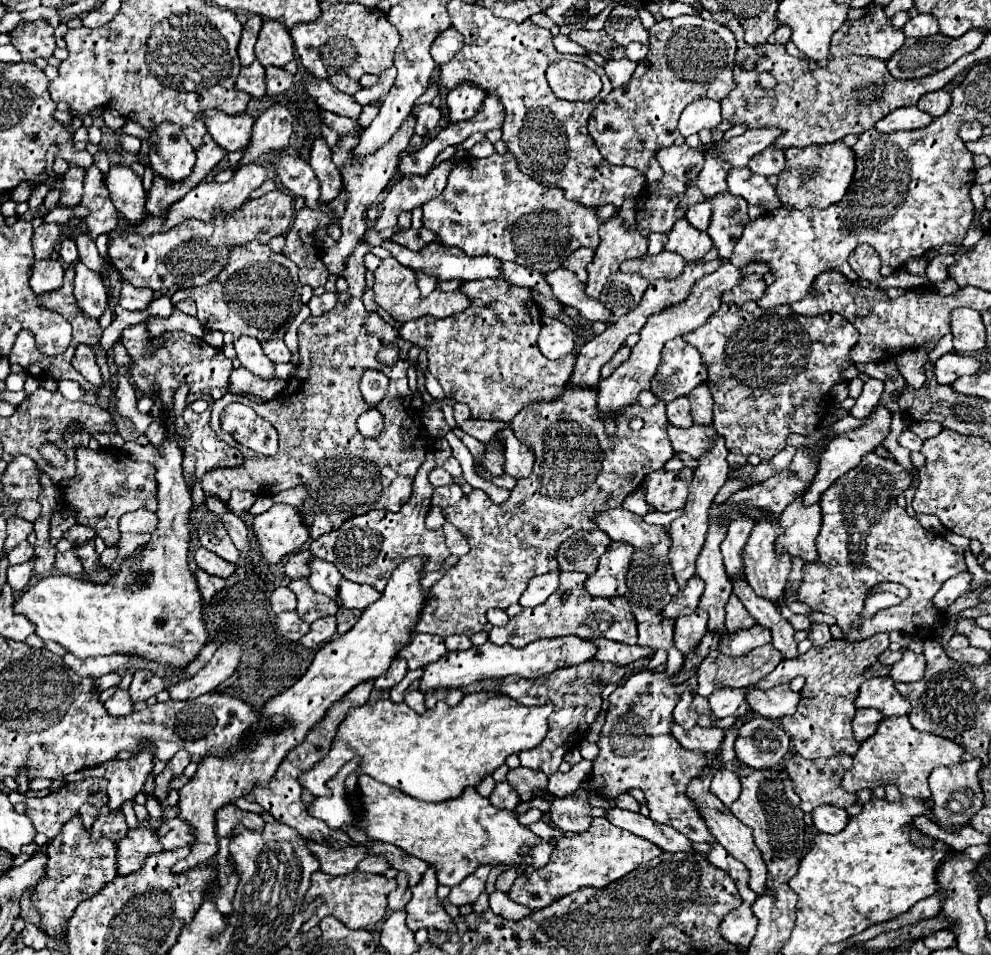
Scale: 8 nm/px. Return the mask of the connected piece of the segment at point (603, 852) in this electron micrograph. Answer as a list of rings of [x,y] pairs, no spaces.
[[[594,818],[586,832],[574,836],[560,836],[554,844],[556,848],[550,854],[550,862],[546,864],[546,868],[530,868],[530,864],[522,868],[522,872],[526,872],[526,878],[524,876],[516,878],[516,882],[508,890],[510,900],[532,910],[540,910],[574,890],[586,886],[604,888],[610,882],[632,872],[640,864],[646,864],[652,858],[660,856],[660,850],[654,844],[612,826],[606,818]]]

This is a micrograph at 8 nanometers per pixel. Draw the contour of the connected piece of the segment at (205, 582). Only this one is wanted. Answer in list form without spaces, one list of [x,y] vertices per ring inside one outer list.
[[[196,570],[196,580],[198,580],[200,592],[202,592],[202,596],[204,596],[204,600],[206,600],[206,602],[210,602],[210,600],[214,598],[214,594],[216,594],[216,592],[220,592],[220,590],[226,586],[226,582],[224,582],[222,578],[210,576],[210,574],[202,572],[202,570]]]

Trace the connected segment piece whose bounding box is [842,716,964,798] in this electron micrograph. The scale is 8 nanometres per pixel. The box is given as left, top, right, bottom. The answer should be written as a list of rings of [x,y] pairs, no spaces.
[[[908,716],[884,718],[868,740],[860,744],[860,750],[852,756],[854,764],[842,776],[842,788],[850,794],[860,792],[864,788],[876,788],[880,784],[896,784],[900,794],[912,798],[930,798],[928,776],[936,766],[958,764],[962,760],[962,746],[950,742],[946,738],[918,732],[908,722]]]

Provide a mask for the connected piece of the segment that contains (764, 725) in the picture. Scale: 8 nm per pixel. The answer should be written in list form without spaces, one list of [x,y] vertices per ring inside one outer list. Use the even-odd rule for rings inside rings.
[[[754,716],[738,728],[738,736],[734,740],[736,758],[754,770],[776,768],[786,752],[790,738],[780,728],[778,722]]]

